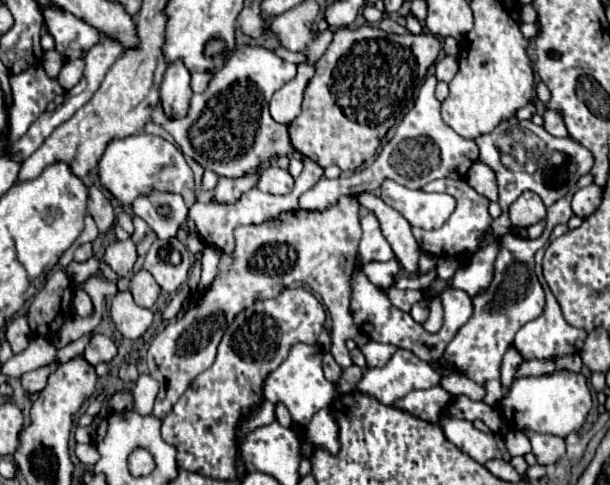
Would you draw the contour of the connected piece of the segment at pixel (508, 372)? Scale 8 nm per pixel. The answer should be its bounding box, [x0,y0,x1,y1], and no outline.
[501,346,523,388]

